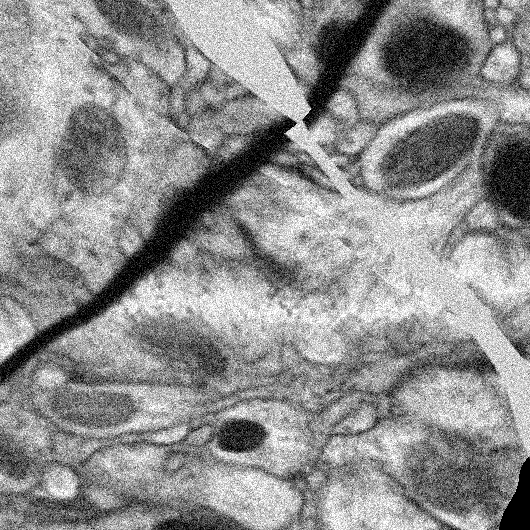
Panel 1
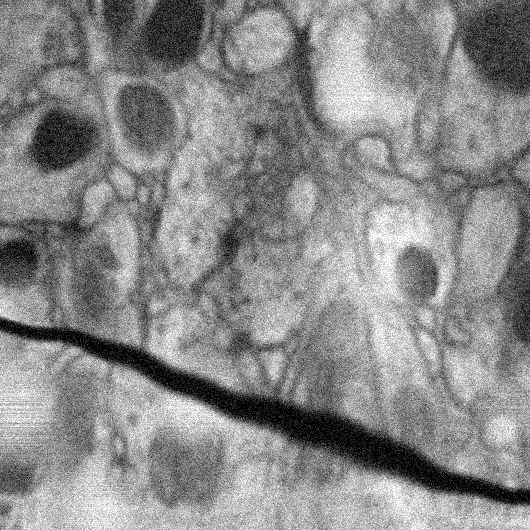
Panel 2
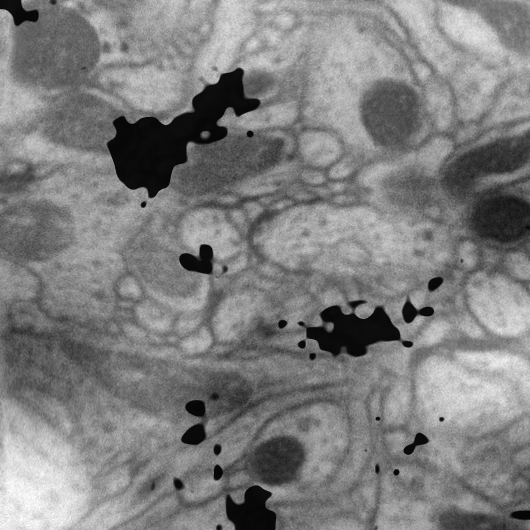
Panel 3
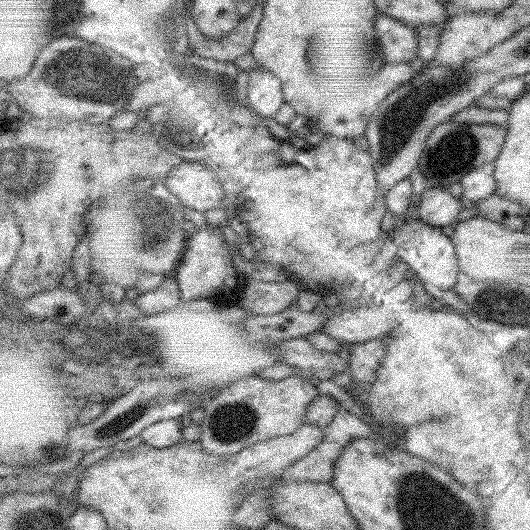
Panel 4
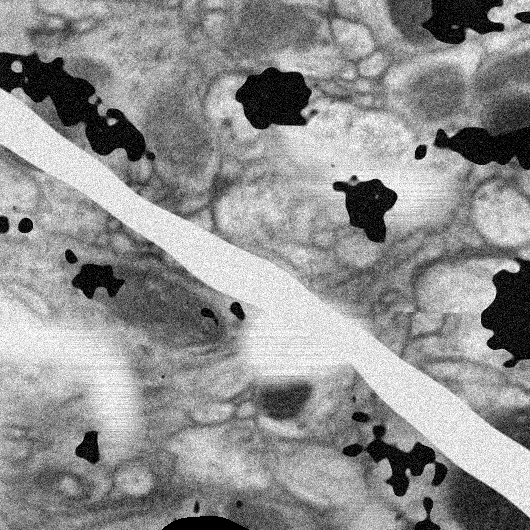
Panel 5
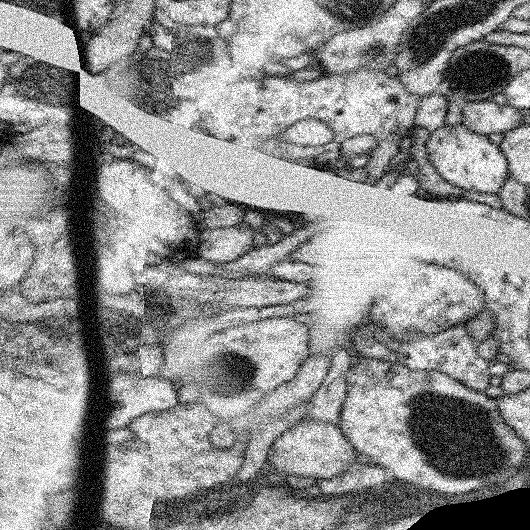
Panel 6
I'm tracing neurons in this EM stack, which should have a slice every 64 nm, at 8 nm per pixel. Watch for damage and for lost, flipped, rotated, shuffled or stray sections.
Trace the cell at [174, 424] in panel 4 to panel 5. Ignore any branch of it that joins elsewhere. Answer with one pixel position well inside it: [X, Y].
[213, 413]

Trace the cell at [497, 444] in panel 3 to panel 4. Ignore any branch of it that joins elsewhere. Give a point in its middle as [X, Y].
[452, 444]

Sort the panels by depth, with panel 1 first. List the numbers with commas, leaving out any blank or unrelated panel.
1, 2, 5, 3, 6, 4

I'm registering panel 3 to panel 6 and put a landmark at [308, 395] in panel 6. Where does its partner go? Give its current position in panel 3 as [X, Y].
[343, 495]

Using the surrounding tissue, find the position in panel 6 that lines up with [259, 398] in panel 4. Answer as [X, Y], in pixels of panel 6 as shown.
[243, 347]

